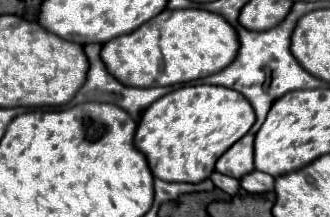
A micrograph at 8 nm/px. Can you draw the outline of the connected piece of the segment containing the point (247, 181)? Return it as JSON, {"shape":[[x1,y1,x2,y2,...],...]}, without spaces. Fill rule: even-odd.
{"shape":[[251,172,241,178,241,186,250,194,265,194,273,190,273,178,265,172]]}

